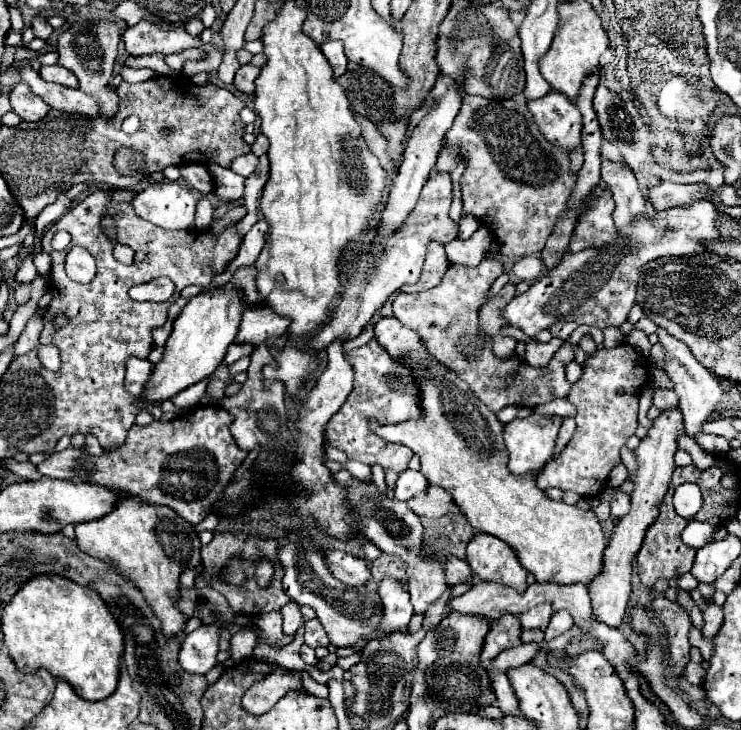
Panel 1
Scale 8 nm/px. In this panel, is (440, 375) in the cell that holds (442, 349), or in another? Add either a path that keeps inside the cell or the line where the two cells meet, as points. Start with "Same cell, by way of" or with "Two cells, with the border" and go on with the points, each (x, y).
Two cells, with the border (424, 345), (436, 360), (448, 366), (450, 370), (454, 370), (456, 374), (460, 375), (460, 378)

